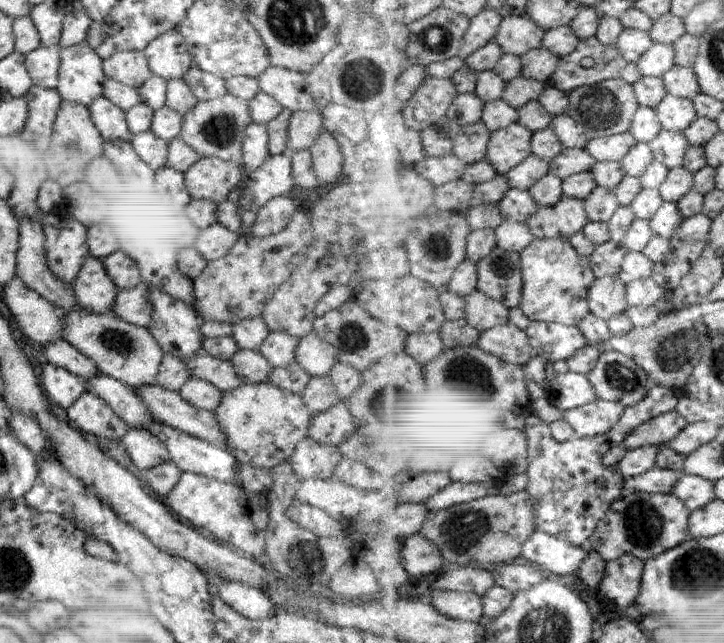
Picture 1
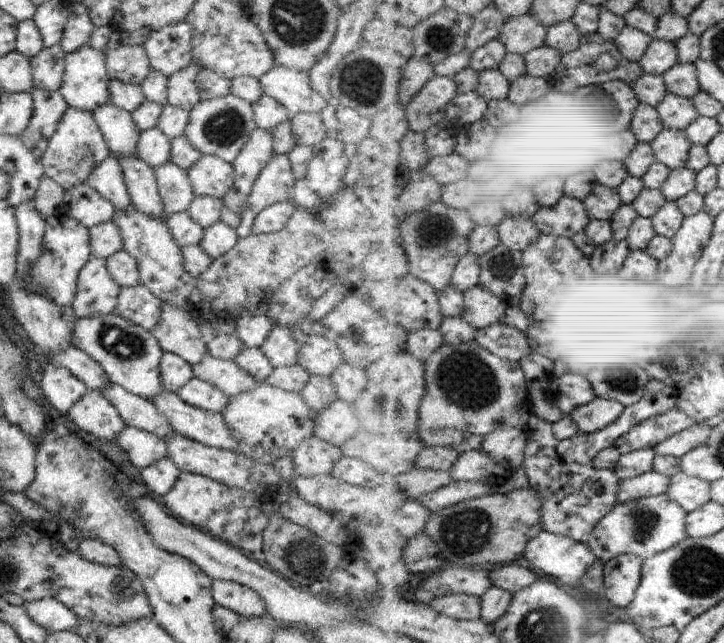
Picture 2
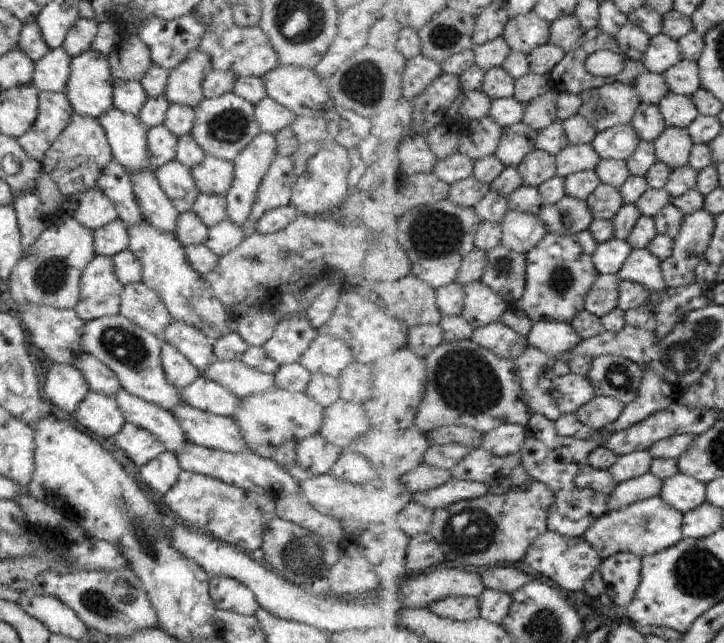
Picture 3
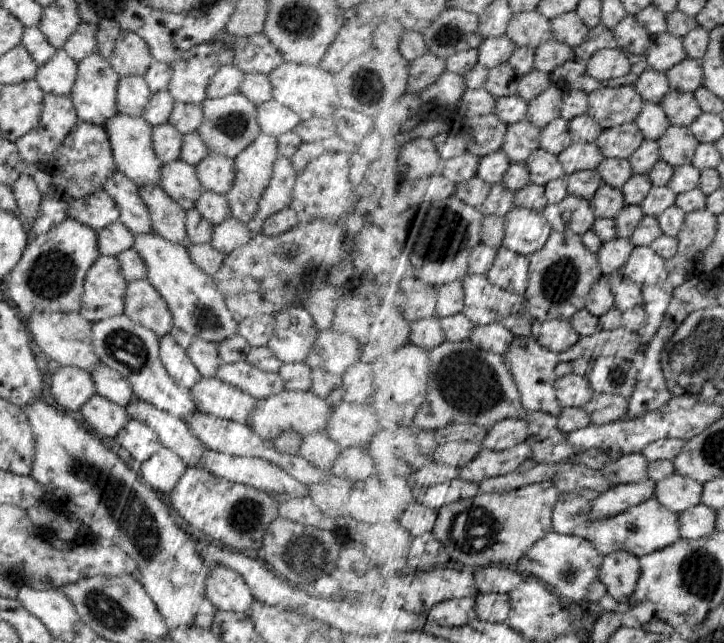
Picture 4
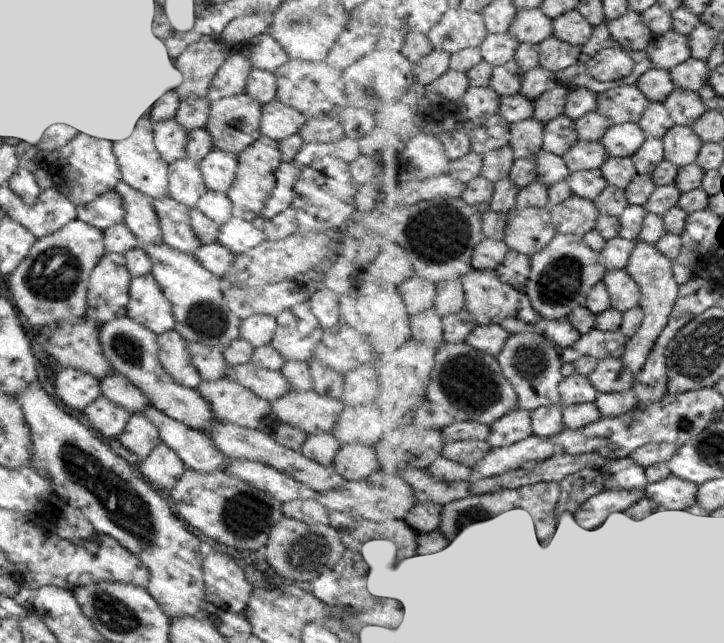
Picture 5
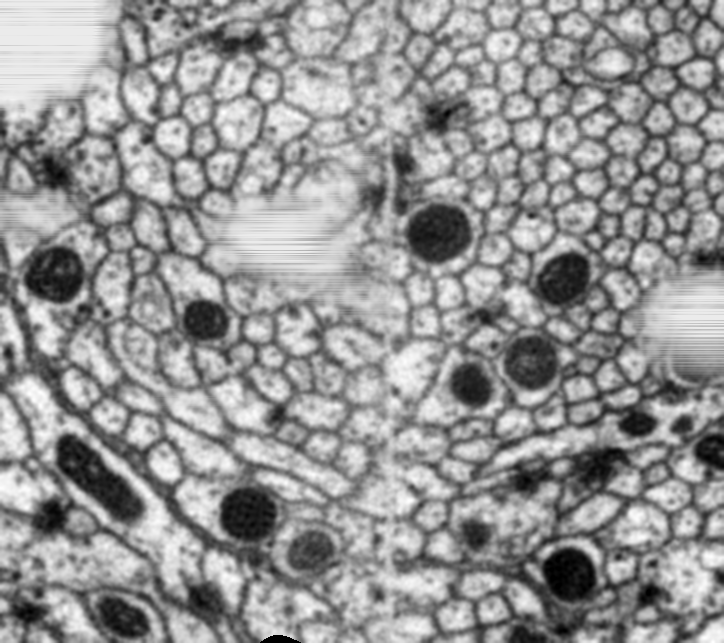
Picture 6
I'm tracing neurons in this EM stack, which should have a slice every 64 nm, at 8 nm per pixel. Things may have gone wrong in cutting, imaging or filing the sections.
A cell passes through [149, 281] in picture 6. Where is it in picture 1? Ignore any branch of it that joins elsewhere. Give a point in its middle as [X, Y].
[132, 306]

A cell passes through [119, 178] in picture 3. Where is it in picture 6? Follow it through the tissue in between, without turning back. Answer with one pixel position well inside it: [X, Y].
[147, 224]

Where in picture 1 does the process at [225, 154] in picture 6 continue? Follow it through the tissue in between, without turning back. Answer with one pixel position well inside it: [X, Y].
[210, 180]

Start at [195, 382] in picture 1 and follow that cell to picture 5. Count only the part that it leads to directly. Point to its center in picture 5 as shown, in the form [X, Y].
[231, 404]

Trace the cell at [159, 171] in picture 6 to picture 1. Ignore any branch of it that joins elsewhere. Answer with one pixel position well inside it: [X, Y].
[109, 119]

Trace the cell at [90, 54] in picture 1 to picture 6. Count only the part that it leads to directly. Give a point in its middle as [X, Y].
[104, 115]

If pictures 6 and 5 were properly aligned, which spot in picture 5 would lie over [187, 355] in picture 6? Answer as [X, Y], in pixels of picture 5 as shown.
[187, 355]

